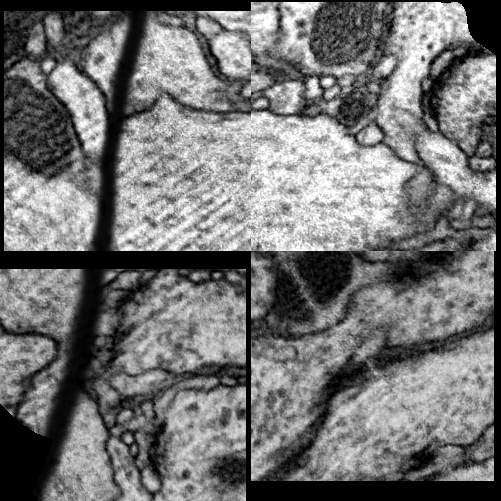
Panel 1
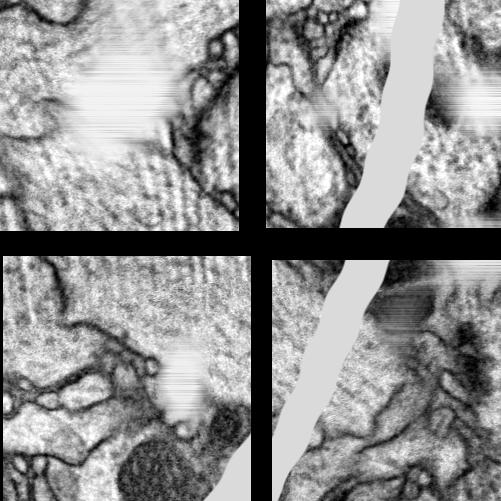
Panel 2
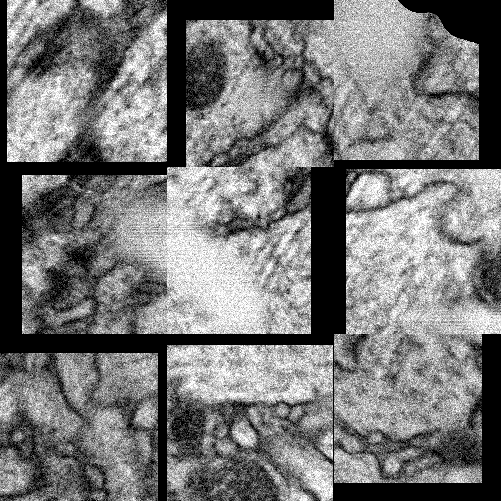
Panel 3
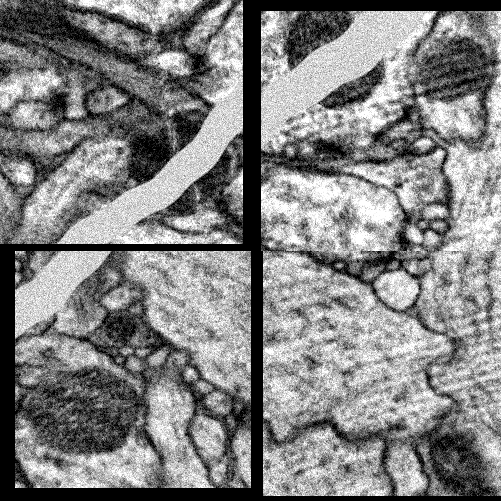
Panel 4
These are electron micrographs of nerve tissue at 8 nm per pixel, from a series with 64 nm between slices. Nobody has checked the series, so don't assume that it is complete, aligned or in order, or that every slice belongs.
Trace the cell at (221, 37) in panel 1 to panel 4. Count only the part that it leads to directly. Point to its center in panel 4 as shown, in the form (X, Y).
(209, 437)

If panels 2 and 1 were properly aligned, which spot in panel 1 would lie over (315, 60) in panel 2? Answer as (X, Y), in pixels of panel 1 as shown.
(151, 403)

